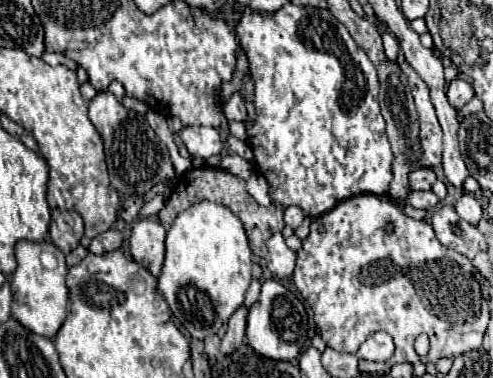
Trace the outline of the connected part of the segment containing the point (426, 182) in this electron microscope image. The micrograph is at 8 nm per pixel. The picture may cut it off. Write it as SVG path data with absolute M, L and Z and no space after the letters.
M428 167L424 169L418 169L410 175L410 189L416 189L416 191L428 191L432 189L432 185L436 183L436 173Z

